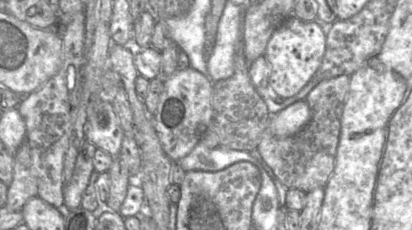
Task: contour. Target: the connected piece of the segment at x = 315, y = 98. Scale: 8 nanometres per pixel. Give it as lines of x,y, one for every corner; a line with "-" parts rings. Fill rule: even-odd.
349,75
320,82
305,98
311,109
311,119
301,131
287,137
276,137
268,129
262,134
257,150
284,187
306,193
325,188
335,167
341,119
349,89

